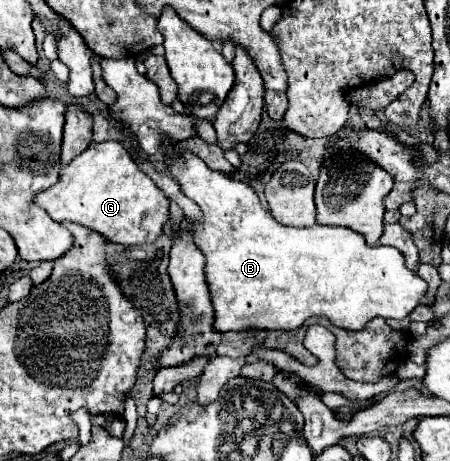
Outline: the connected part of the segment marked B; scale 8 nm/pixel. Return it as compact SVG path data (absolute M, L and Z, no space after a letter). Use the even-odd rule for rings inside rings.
M168 144L170 170L178 180L182 192L192 198L204 212L204 222L192 226L194 242L206 256L206 280L212 292L214 304L214 328L218 332L246 330L246 328L274 328L296 330L304 320L312 316L326 316L334 326L348 330L362 330L366 322L376 316L382 318L406 318L428 292L428 284L412 270L406 268L404 256L392 246L368 246L360 232L344 226L292 228L278 224L274 216L262 208L260 198L252 186L240 180L232 180L222 172L210 170L192 152L178 152Z

